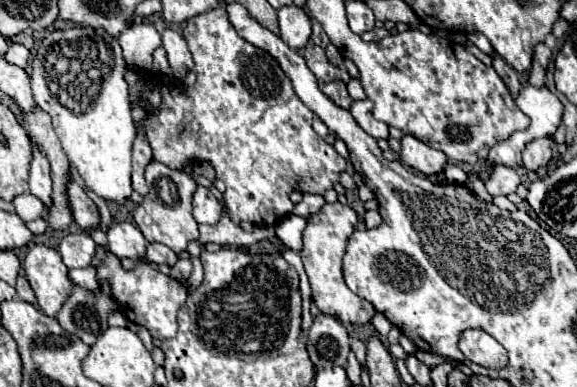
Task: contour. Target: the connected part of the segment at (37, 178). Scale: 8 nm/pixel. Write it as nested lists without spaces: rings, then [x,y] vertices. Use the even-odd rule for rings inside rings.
[[[33,145],[33,161],[31,161],[31,177],[29,177],[29,191],[39,201],[43,201],[45,209],[51,205],[51,169],[45,155]]]

